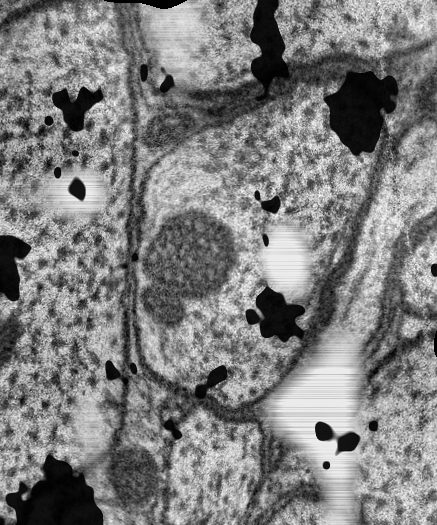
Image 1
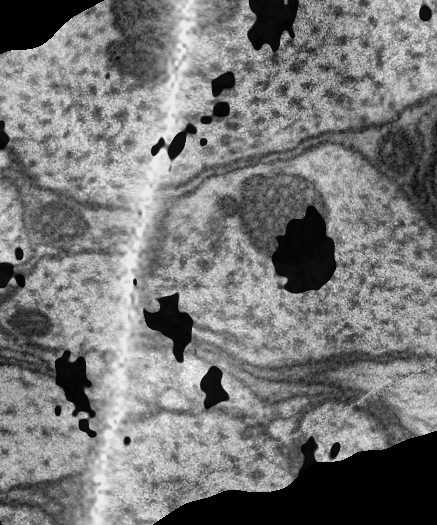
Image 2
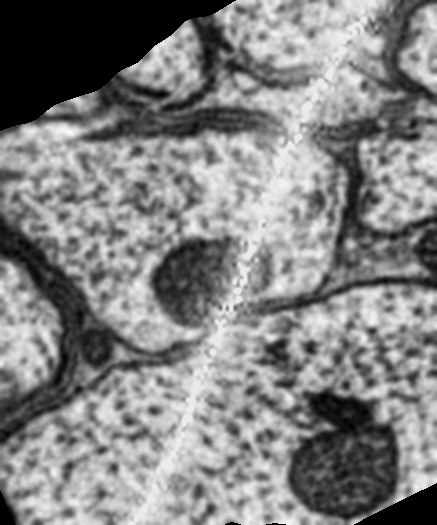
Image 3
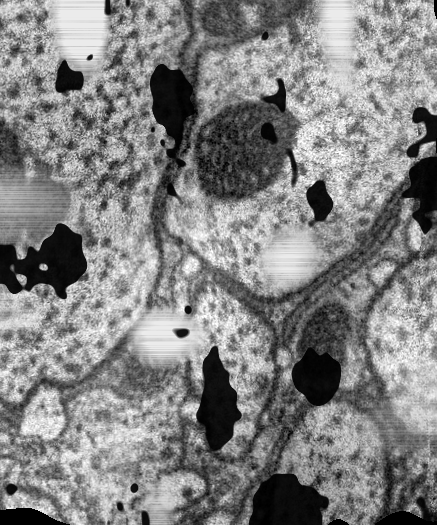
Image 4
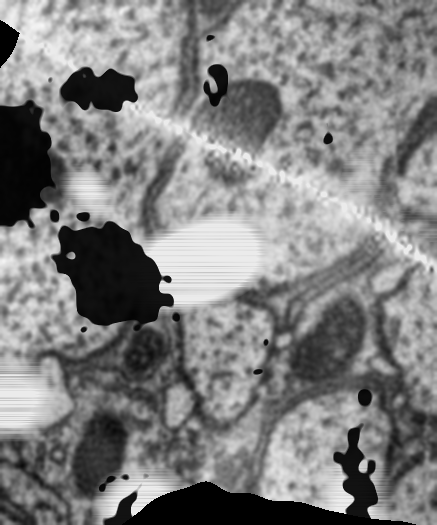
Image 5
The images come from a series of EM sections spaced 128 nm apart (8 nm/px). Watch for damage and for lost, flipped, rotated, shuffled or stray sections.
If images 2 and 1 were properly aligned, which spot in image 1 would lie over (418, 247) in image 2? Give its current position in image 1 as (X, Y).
(282, 121)

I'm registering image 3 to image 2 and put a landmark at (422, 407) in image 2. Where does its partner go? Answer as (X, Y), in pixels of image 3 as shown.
(87, 99)

